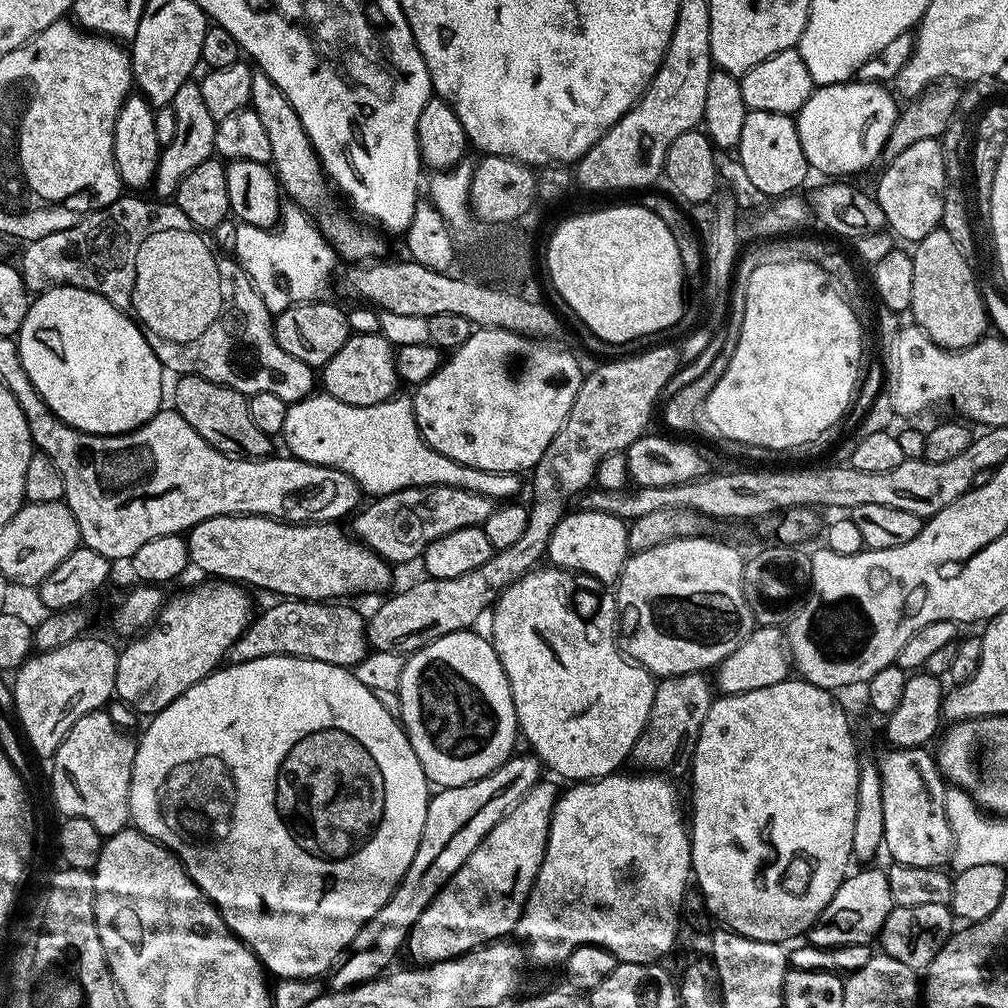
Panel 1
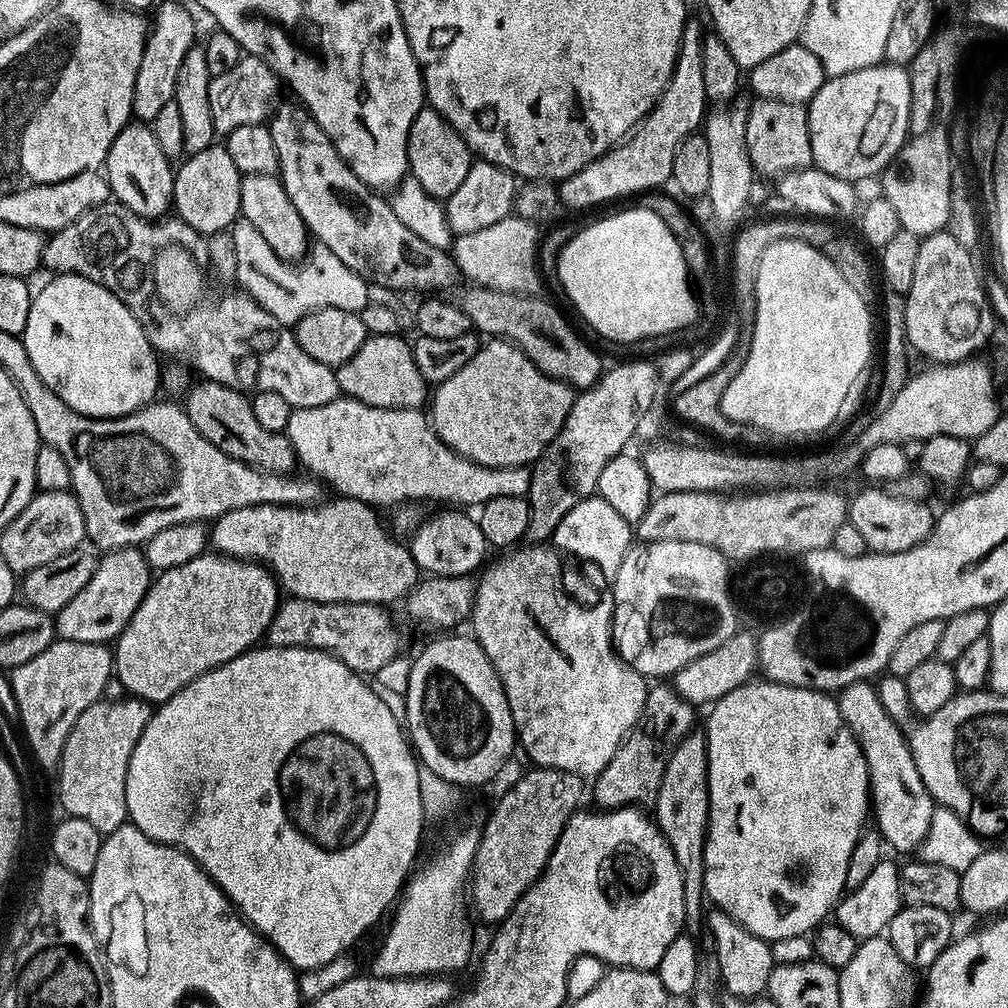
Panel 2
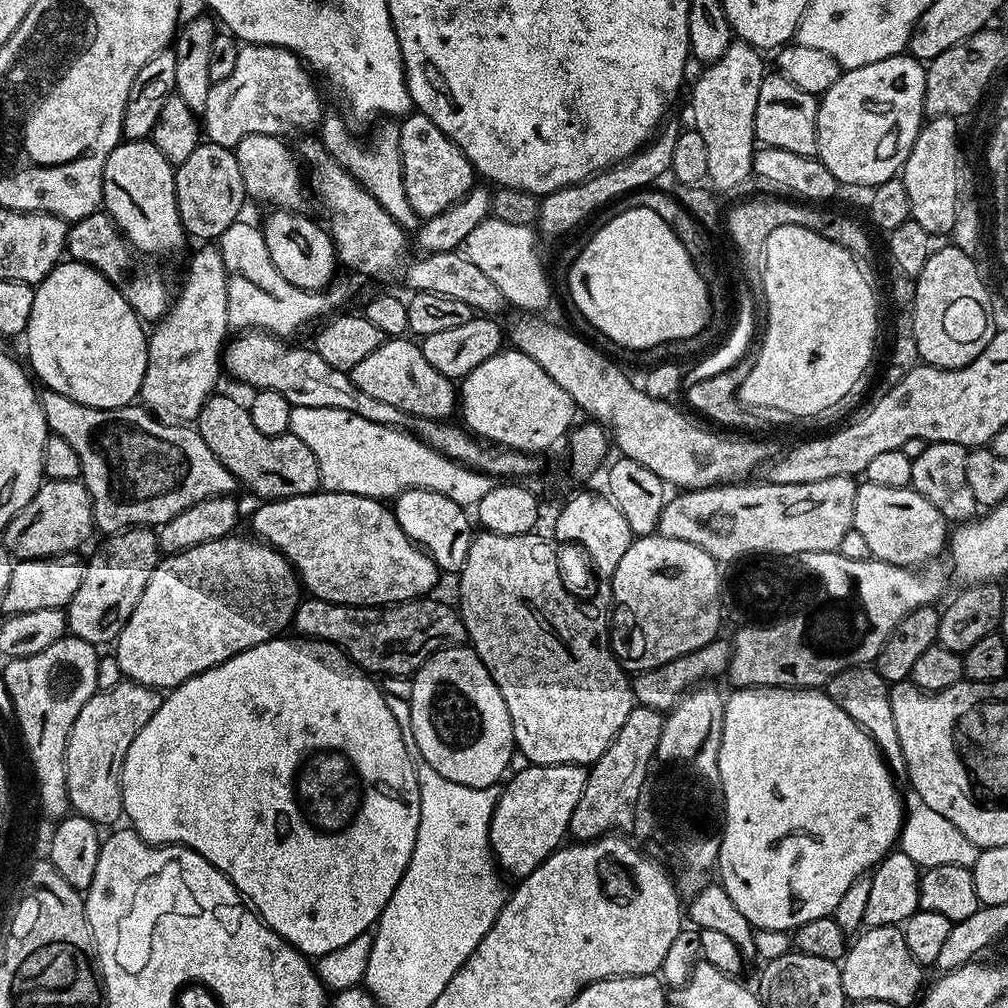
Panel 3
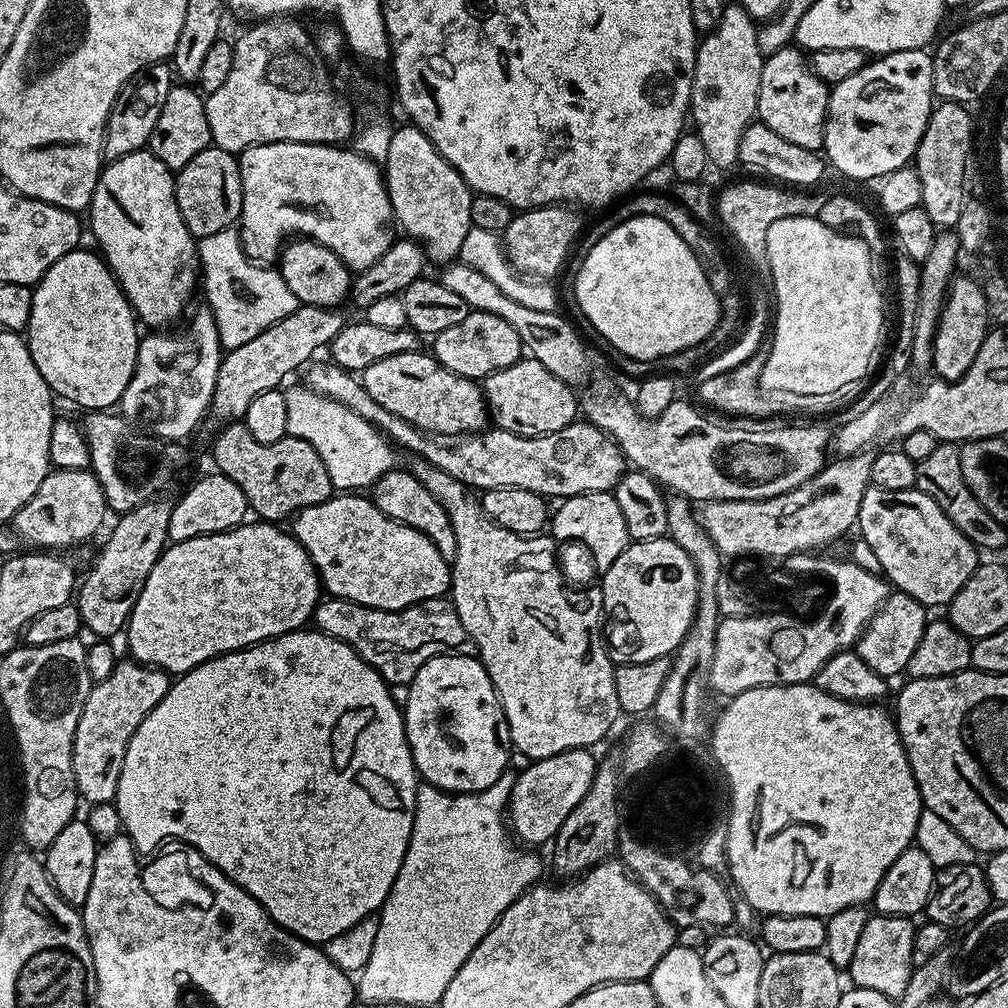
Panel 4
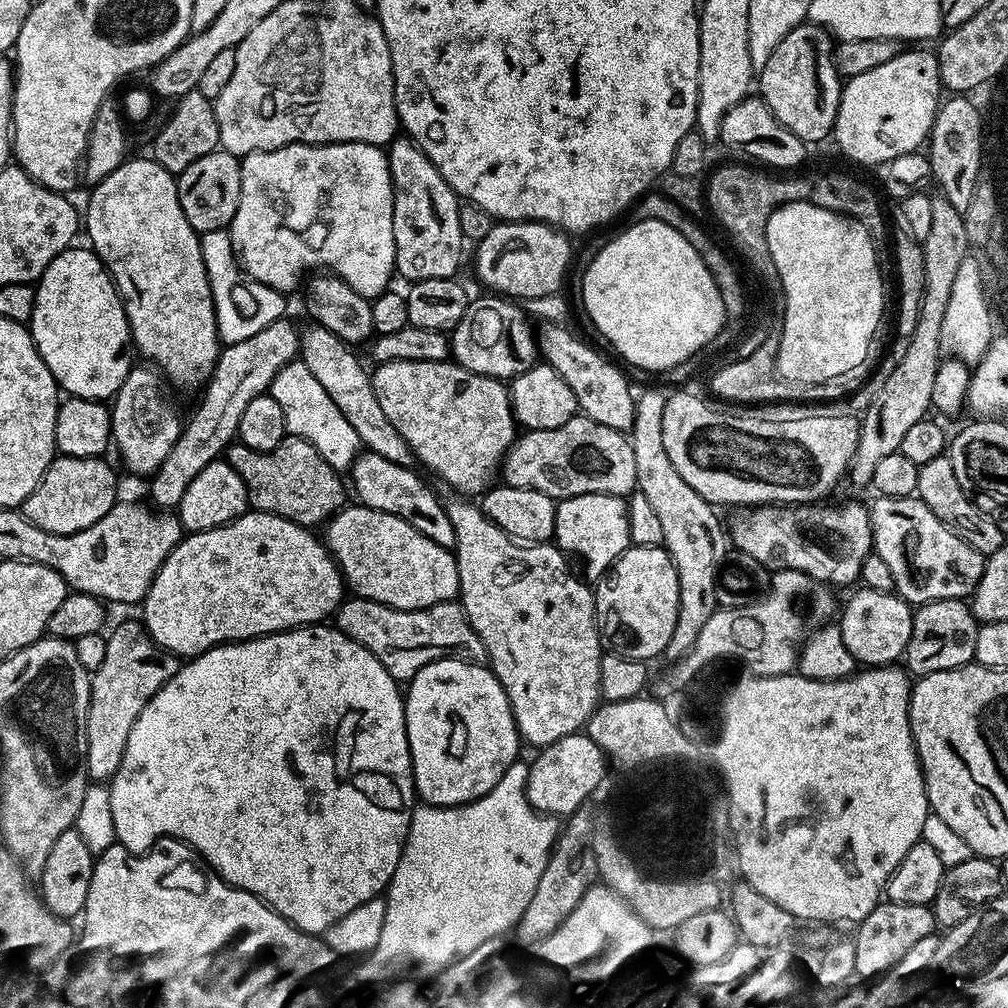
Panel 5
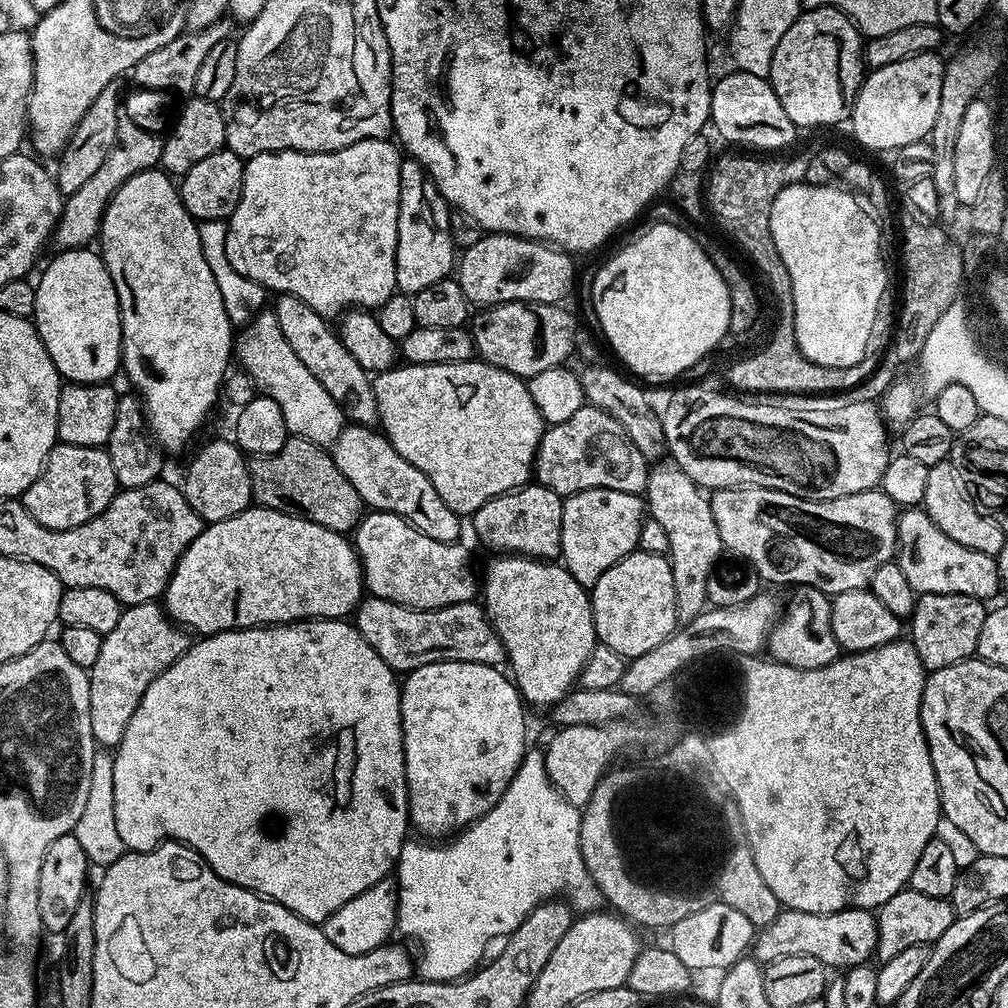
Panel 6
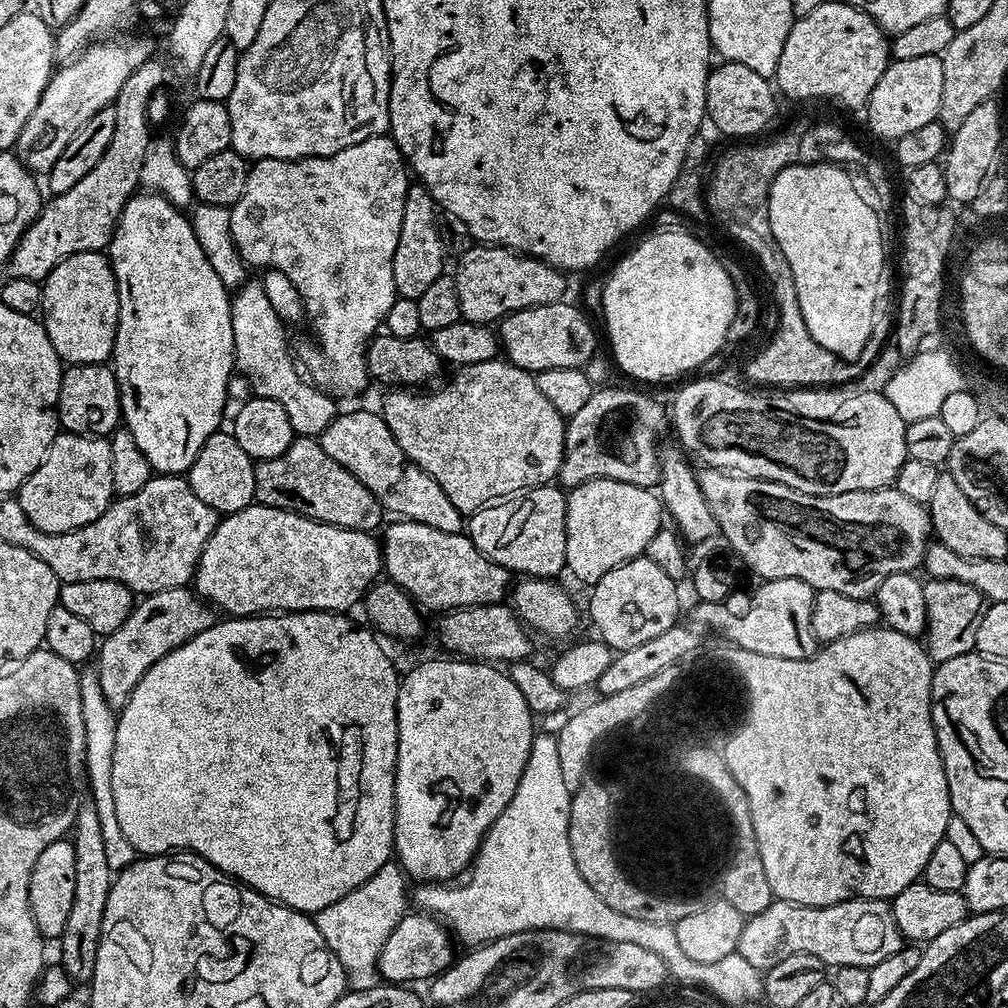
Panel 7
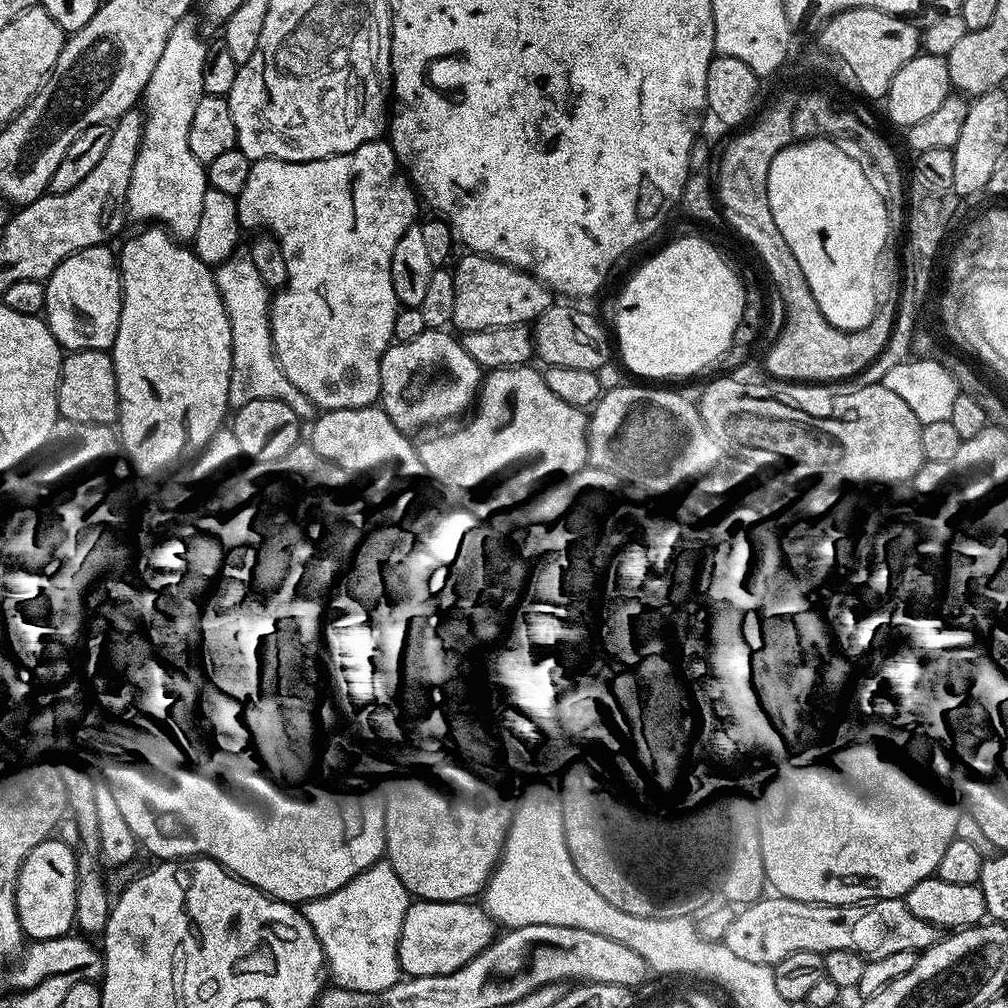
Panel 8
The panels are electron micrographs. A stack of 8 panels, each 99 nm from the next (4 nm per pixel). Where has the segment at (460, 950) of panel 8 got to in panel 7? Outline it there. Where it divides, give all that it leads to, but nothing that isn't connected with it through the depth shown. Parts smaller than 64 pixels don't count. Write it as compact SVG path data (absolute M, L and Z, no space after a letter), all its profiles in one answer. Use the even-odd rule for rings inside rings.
M420 910L409 911L394 926L390 938L386 938L386 946L382 946L382 954L376 963L376 971L387 983L397 986L407 985L408 980L431 981L452 965L453 937L449 929L437 917L425 914Z

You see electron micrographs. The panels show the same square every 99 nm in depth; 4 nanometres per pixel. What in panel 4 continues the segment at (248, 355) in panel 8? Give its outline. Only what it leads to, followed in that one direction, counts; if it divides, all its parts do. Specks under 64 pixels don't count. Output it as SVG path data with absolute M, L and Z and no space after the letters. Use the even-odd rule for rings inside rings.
M306 386L299 387L284 392L286 430L289 436L302 438L302 442L310 442L310 446L314 446L318 458L322 458L322 463L326 465L326 474L330 474L333 489L371 489L373 484L397 467L397 449L379 429L354 414L354 410L342 406L342 402L334 402Z

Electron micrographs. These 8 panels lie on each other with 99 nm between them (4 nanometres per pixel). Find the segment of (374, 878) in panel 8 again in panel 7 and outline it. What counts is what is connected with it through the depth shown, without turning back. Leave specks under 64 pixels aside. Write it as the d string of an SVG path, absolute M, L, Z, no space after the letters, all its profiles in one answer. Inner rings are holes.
M389 862L382 866L382 870L378 870L378 874L374 874L366 882L362 882L362 886L350 890L350 894L346 894L346 898L338 898L338 902L334 902L334 906L326 906L326 910L315 913L314 919L322 934L324 944L330 946L330 950L336 955L338 962L342 962L349 989L361 992L367 988L376 987L378 983L376 963L382 954L382 946L386 946L386 938L390 938L394 926L398 926L398 922L410 908L410 888L408 892L407 883L409 884L406 873L399 863Z

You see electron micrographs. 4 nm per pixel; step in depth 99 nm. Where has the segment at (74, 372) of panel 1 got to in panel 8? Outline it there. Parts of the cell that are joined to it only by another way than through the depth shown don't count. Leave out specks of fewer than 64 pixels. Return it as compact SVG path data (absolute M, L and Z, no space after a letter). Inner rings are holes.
M99 244L70 254L57 266L44 284L46 302L43 315L48 329L61 349L111 349L120 321L120 266L115 251Z

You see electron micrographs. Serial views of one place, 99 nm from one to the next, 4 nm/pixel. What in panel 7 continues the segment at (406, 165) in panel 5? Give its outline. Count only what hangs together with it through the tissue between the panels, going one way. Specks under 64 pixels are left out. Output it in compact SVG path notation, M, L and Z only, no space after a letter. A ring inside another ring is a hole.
M416 182L409 187L406 194L406 206L402 210L402 230L399 232L398 247L394 252L394 286L397 295L411 300L417 300L434 279L443 275L446 257L441 248L441 239L437 234L436 221L438 205L429 192L425 192L423 184Z

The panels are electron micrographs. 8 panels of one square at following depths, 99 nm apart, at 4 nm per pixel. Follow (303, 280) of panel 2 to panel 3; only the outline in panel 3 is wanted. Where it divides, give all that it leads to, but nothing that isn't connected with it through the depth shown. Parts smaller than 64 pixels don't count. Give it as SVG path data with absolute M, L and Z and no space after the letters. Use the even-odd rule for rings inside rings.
M241 218L220 236L218 247L222 258L226 262L226 274L228 275L228 323L236 330L259 330L267 332L277 338L288 338L291 332L299 330L303 324L314 319L315 316L323 317L328 307L336 308L344 300L344 292L337 286L332 286L327 291L307 292L298 286L290 286L282 274L270 262L270 254L266 250L263 231L252 224L247 224L247 219Z

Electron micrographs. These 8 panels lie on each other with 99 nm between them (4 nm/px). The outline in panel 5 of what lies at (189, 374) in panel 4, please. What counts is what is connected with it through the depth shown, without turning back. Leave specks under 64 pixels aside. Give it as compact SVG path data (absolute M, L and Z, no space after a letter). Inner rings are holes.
M133 366L128 377L116 392L110 404L112 414L112 438L114 448L120 451L120 460L136 476L151 477L162 466L166 454L170 454L182 427L182 416L176 413L171 400L173 389L167 379L155 367Z

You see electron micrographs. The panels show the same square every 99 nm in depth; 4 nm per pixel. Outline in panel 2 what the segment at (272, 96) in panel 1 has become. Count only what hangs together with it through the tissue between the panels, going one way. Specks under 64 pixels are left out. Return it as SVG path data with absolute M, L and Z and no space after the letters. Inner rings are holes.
M299 102L291 103L277 103L271 109L266 127L270 130L270 138L278 154L278 175L282 186L286 194L290 194L290 202L294 202L294 210L302 214L302 222L308 227L309 233L319 243L330 246L330 251L341 262L346 262L346 266L350 266L354 274L358 274L369 284L388 287L395 294L416 292L419 288L455 289L461 283L462 275L453 257L445 249L430 246L422 238L418 238L394 214L389 201L383 195L374 194L373 189L367 188L354 174L354 170L346 166L338 150L334 150L334 142L330 142L326 130L322 130L318 122L314 122L308 109Z

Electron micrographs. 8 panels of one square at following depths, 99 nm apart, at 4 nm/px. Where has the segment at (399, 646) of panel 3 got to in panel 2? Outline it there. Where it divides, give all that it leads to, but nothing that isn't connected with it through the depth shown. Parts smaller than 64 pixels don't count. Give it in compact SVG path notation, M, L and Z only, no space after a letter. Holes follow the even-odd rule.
M306 598L281 599L266 633L273 648L317 648L336 656L357 674L380 672L396 656L400 636L388 617L389 609L379 604L307 601Z

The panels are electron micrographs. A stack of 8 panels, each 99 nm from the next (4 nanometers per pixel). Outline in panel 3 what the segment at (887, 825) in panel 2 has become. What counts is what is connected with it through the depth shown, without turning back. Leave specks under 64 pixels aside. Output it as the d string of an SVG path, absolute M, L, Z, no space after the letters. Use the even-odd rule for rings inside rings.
M861 666L858 668L847 668L844 672L839 672L834 678L830 678L826 685L828 697L878 746L878 750L884 755L885 761L893 773L899 774L905 771L904 755L902 754L902 742L898 742L898 729L894 726L894 710L890 710L890 694L888 693L890 685L888 681L882 678L882 674L876 672L875 667Z

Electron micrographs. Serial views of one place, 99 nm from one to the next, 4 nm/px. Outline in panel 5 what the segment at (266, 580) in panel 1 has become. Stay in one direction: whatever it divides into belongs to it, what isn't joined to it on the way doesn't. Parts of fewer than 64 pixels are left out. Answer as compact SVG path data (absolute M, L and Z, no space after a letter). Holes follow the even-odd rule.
M361 504L353 505L339 509L324 526L325 547L339 565L341 575L353 595L382 602L394 609L426 609L432 605L449 603L459 595L457 562L451 549L438 546L396 515Z

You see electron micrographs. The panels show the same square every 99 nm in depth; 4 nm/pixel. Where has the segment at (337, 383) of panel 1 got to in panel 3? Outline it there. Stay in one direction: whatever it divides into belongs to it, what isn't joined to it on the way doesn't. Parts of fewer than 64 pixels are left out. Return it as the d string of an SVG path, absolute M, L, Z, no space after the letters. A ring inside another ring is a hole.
M388 338L383 344L362 358L358 366L351 370L351 378L358 390L370 394L370 398L379 398L389 406L398 406L403 412L409 412L422 418L447 421L451 412L458 408L458 388L453 381L447 380L422 354L419 343L412 338Z

